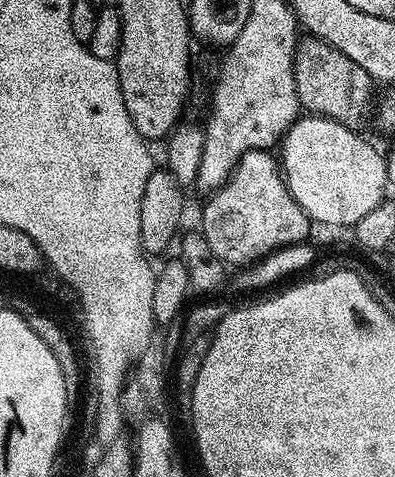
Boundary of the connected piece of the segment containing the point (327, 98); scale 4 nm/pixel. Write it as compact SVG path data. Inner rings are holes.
M307 37L296 45L293 66L297 98L305 113L337 120L347 128L363 129L368 115L374 112L374 81L362 66L358 66L358 62L350 62L342 50L334 50L334 46L322 43L316 37Z

